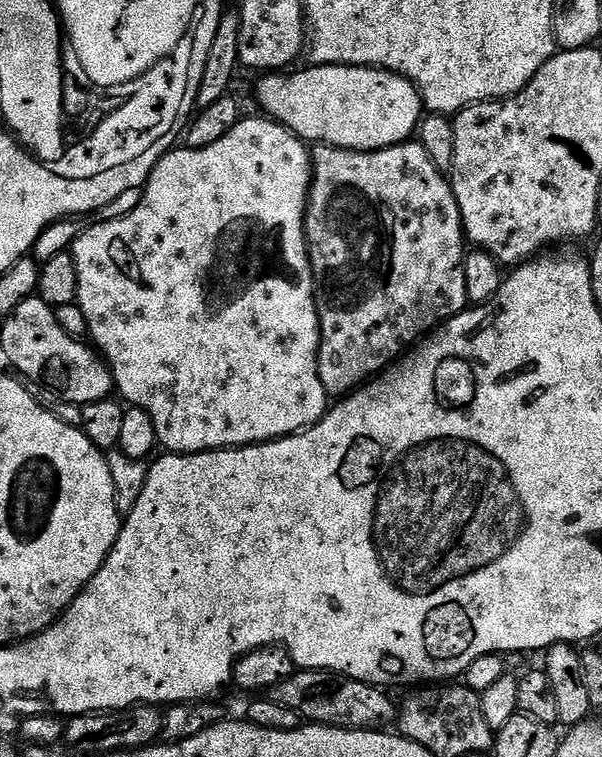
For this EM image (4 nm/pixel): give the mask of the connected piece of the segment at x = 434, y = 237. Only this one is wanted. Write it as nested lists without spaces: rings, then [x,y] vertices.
[[[418,142],[395,144],[373,152],[355,152],[345,148],[316,146],[311,149],[310,155],[312,157],[312,189],[308,192],[308,210],[304,213],[304,233],[308,239],[312,278],[316,282],[316,309],[320,319],[318,374],[322,378],[322,386],[329,397],[343,398],[365,382],[379,376],[393,362],[399,361],[417,341],[441,327],[444,321],[469,307],[464,273],[466,237],[462,214],[458,210],[458,202],[454,198],[449,177],[438,166],[434,166],[434,162],[430,162],[430,154],[426,154],[426,150]]]

